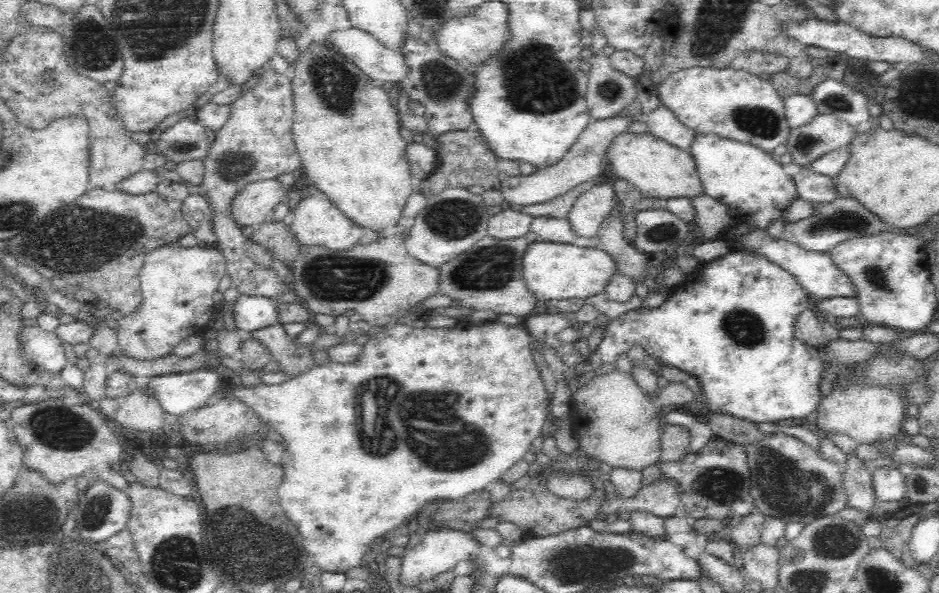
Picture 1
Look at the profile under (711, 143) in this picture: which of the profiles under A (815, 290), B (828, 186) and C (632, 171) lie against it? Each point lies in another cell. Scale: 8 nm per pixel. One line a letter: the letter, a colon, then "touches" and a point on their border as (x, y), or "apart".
A: touches (760, 229)
B: touches (795, 187)
C: touches (697, 171)

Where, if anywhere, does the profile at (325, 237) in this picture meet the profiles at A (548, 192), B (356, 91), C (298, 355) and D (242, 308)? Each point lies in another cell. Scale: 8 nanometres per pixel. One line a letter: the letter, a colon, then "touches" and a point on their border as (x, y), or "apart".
A: apart
B: touches (341, 210)
C: apart
D: apart

